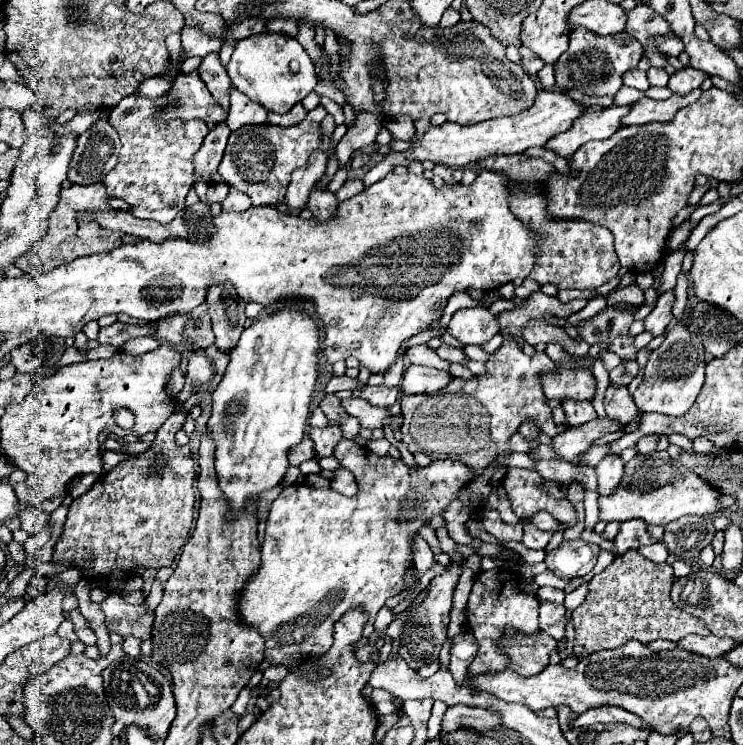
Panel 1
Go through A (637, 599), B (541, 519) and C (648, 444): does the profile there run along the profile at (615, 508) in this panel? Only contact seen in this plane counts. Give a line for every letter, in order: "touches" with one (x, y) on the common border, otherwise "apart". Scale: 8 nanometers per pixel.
A: apart
B: apart
C: touches (646, 453)

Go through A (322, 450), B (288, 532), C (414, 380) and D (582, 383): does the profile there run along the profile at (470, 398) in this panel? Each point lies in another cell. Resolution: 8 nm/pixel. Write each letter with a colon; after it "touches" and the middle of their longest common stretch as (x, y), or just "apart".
A: apart
B: touches (456, 462)
C: touches (428, 394)
D: touches (541, 382)

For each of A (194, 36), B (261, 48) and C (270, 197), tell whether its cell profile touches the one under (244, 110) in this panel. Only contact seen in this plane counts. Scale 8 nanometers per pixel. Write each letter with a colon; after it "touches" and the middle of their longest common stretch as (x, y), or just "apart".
A: apart
B: touches (250, 99)
C: touches (249, 124)

